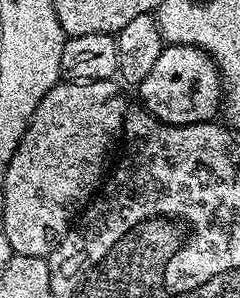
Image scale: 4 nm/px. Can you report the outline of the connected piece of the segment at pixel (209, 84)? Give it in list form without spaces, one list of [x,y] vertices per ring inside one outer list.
[[[170,44],[159,54],[155,66],[139,85],[140,103],[164,124],[203,124],[218,115],[223,104],[221,72],[202,48],[190,44]]]

